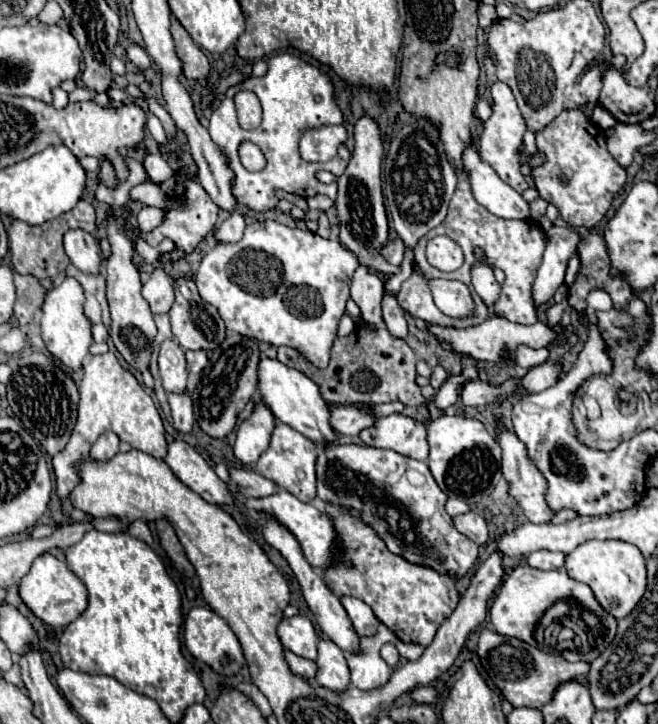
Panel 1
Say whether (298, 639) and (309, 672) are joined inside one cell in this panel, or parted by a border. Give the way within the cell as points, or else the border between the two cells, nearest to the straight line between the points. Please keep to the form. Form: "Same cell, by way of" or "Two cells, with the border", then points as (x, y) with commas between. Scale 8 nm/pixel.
Two cells, with the border (284, 649), (290, 650), (291, 652), (293, 652), (293, 654), (301, 656), (301, 658), (307, 658), (307, 660), (316, 661)

